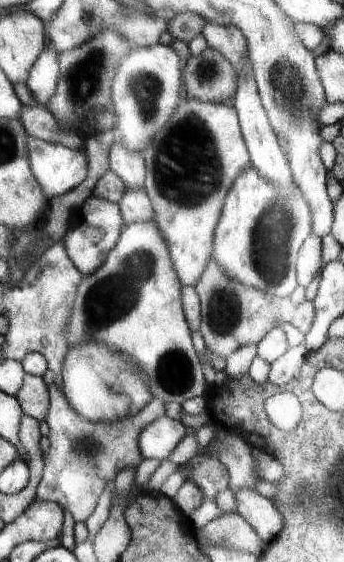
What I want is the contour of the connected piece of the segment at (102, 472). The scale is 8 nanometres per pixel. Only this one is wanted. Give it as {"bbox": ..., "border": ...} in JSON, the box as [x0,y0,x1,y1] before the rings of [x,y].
{"bbox":[37,383,165,524],"border":[[[56,383],[51,387],[51,397],[53,403],[47,422],[51,428],[50,438],[52,440],[52,447],[45,459],[45,474],[39,485],[37,500],[41,502],[61,503],[66,510],[70,510],[75,515],[75,520],[79,524],[88,521],[92,517],[92,513],[96,511],[98,497],[100,497],[106,481],[113,479],[121,469],[136,469],[143,461],[144,457],[141,455],[140,448],[140,435],[154,420],[165,415],[164,402],[161,399],[153,398],[153,401],[142,409],[142,411],[138,412],[136,416],[131,416],[125,421],[106,425],[82,417],[82,414],[78,413],[77,409],[71,404],[70,398]]]}

